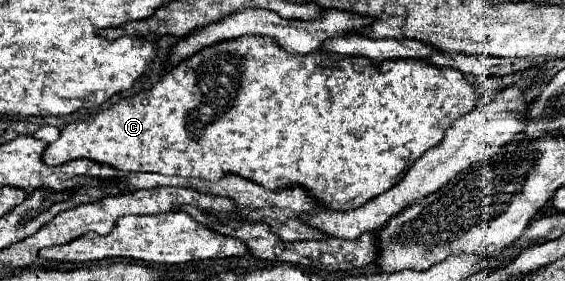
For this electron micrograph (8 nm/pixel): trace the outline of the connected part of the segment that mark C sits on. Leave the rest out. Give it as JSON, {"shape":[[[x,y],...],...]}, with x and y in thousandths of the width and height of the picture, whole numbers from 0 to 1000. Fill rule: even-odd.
{"shape":[[[425,132],[414,146],[393,146],[386,160],[379,160],[375,174],[365,174],[350,196],[333,203],[329,217],[315,224],[308,246],[301,246],[280,295],[273,295],[265,317],[248,324],[234,345],[216,352],[212,367],[173,395],[166,409],[159,409],[149,431],[138,438],[124,438],[113,445],[106,459],[106,488],[81,516],[74,573],[85,580],[85,594],[99,594],[131,566],[159,566],[170,580],[184,580],[195,587],[209,609],[265,609],[265,616],[287,616],[287,623],[319,623],[319,630],[343,630],[343,637],[365,637],[365,644],[386,644],[396,623],[425,623],[432,637],[442,637],[478,680],[496,680],[496,673],[510,673],[520,658],[538,665],[556,715],[563,715],[570,737],[577,730],[577,744],[588,751],[619,751],[630,744],[644,722],[651,722],[655,708],[669,701],[673,687],[687,680],[694,658],[701,658],[712,637],[712,616],[761,523],[775,516],[786,495],[789,459],[814,423],[818,409],[825,409],[828,395],[835,395],[842,381],[842,317],[825,295],[821,267],[807,246],[796,238],[772,238],[765,224],[743,217],[743,210],[701,210],[701,217],[676,217],[676,224],[658,224],[655,210],[644,203],[609,203],[598,217],[588,217],[581,203],[573,203],[573,189],[545,189],[545,196],[517,196],[503,174],[496,174],[478,132]],[[386,274],[404,274],[407,302],[393,302],[386,288]]]}

